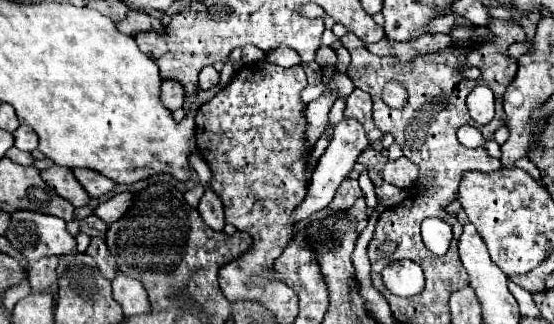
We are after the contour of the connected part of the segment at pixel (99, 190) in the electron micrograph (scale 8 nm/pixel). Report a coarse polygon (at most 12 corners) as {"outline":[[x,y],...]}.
{"outline":[[74,169],[90,197],[102,197],[114,181],[92,169]]}

